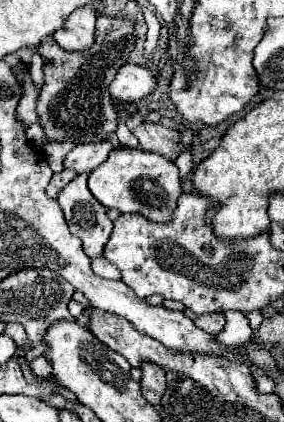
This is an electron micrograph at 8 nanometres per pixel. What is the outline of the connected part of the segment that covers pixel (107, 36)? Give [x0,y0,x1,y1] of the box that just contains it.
[36,17,136,143]

